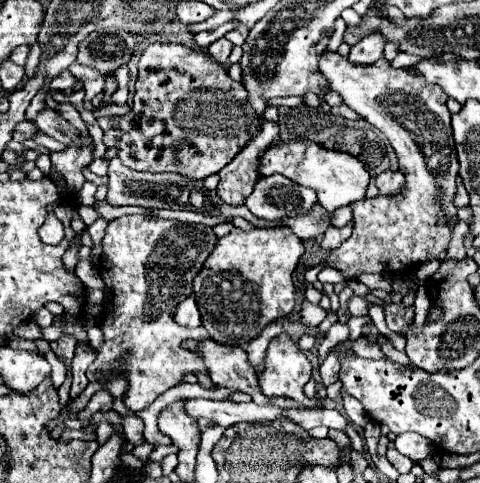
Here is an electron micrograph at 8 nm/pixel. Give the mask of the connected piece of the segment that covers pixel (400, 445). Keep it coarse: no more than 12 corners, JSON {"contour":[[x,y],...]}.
{"contour":[[398,434],[396,450],[418,462],[434,456],[428,438]]}

